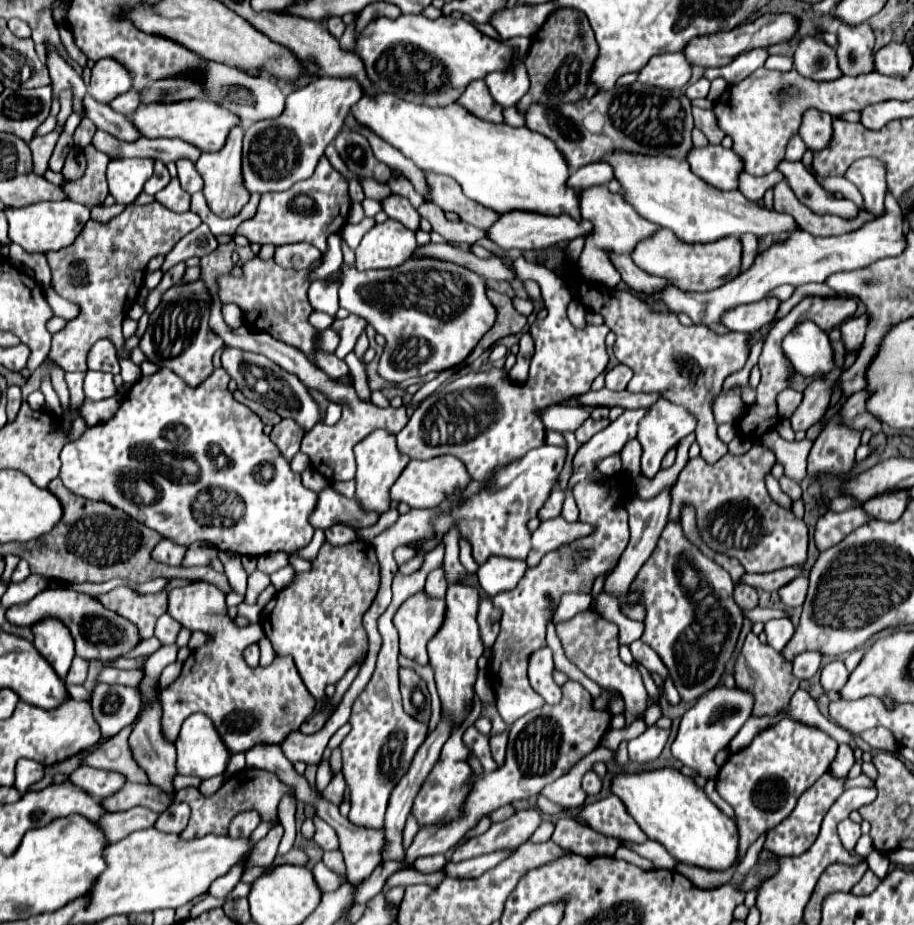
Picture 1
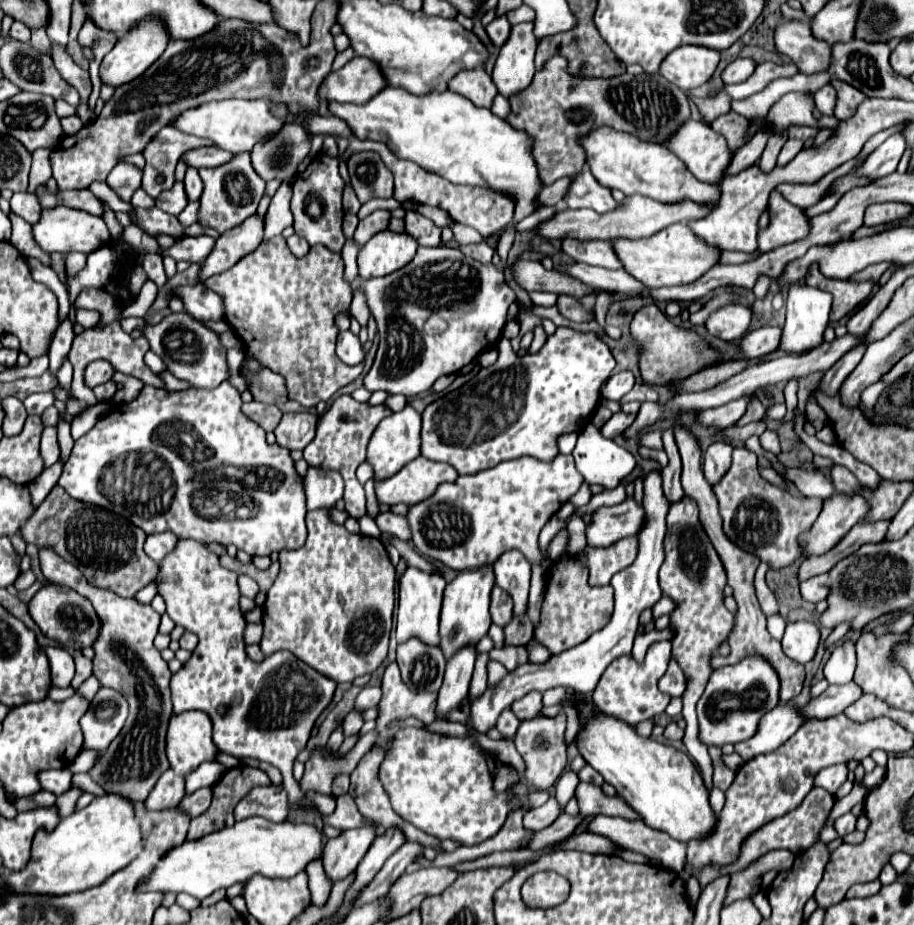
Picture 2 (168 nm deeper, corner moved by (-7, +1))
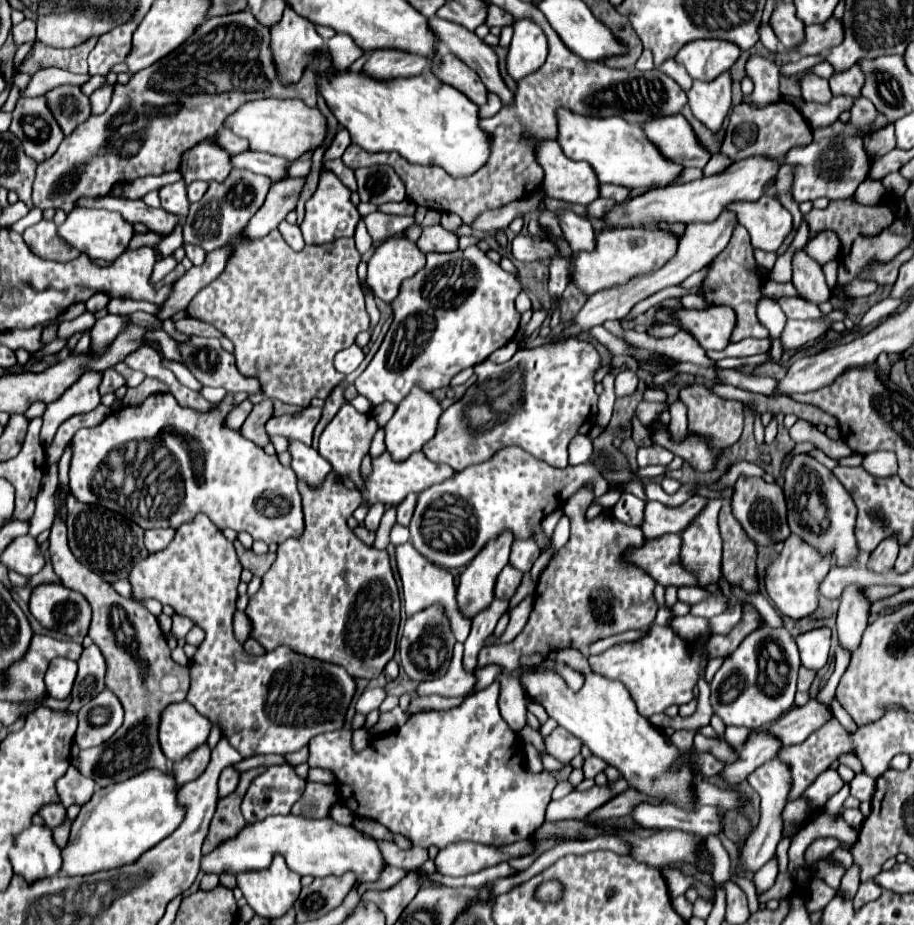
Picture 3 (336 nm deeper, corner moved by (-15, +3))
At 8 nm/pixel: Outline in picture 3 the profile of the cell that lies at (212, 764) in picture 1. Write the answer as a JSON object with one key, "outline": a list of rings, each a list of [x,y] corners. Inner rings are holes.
{"outline":[[[189,701],[171,703],[159,719],[159,743],[169,761],[179,761],[187,751],[205,743],[211,731],[211,721],[201,715]]]}

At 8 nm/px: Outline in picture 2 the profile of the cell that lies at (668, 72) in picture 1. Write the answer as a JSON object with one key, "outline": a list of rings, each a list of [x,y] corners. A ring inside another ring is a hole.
{"outline":[[[685,45],[671,51],[663,59],[659,73],[673,85],[681,87],[683,91],[689,91],[709,81],[717,63],[719,63],[719,51],[697,45]]]}

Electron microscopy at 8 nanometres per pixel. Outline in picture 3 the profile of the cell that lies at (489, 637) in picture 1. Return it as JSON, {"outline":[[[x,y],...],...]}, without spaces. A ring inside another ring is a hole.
{"outline":[[[505,565],[503,571],[499,573],[497,581],[495,581],[495,597],[499,599],[511,599],[515,589],[521,583],[521,571],[517,571],[513,565]]]}

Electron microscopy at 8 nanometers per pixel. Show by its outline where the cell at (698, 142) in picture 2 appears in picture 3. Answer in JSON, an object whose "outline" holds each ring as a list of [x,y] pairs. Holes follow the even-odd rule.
{"outline":[[[681,113],[649,119],[641,123],[641,129],[665,159],[681,167],[699,167],[701,169],[705,167],[705,163],[711,157],[697,143],[691,125],[687,123],[687,119]]]}

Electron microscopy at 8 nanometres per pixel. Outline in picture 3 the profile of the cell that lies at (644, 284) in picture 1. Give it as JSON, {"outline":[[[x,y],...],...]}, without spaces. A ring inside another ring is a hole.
{"outline":[[[557,209],[555,215],[559,219],[563,237],[569,241],[573,251],[579,251],[579,249],[591,251],[591,247],[595,247],[595,235],[593,235],[593,227],[591,227],[589,219],[581,217],[569,209]]]}

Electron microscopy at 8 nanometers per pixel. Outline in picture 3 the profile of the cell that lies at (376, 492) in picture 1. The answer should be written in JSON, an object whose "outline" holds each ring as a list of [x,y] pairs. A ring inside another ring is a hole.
{"outline":[[[415,385],[411,389],[411,393],[397,405],[395,415],[385,425],[385,445],[387,445],[387,451],[391,453],[391,457],[395,461],[403,461],[411,453],[421,451],[421,447],[435,435],[441,413],[443,413],[443,409],[441,409],[439,401],[429,391],[423,391],[419,385]]]}

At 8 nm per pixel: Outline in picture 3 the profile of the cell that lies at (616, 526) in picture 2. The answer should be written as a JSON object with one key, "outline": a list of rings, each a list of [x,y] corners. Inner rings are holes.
{"outline":[[[691,497],[681,507],[665,507],[657,501],[649,501],[645,507],[645,521],[643,521],[643,533],[645,539],[657,539],[667,533],[681,533],[687,529],[687,525],[705,509],[707,497]]]}

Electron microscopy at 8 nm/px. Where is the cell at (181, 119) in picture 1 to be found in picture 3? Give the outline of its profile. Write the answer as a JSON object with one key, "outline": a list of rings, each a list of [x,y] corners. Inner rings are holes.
{"outline":[[[261,99],[245,103],[225,119],[225,125],[239,137],[247,139],[253,151],[265,151],[285,159],[299,159],[301,155],[319,149],[329,137],[325,115],[317,107],[307,107],[301,99]]]}

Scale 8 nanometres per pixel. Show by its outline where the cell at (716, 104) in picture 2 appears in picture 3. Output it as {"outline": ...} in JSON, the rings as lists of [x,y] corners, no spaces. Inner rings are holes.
{"outline":[[[752,56],[745,67],[746,76],[754,83],[753,95],[745,97],[745,101],[755,101],[759,107],[779,101],[779,69],[771,59]]]}

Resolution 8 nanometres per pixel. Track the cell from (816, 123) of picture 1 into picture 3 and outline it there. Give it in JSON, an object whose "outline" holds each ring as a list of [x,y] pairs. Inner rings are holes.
{"outline":[[[855,63],[847,71],[833,73],[829,83],[831,83],[831,93],[833,95],[851,95],[851,97],[855,97],[855,95],[861,93],[861,87],[865,83],[865,75],[863,75],[859,63]]]}

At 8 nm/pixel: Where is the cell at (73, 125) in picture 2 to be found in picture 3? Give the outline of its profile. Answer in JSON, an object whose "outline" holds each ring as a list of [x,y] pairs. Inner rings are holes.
{"outline":[[[107,83],[107,85],[103,85],[91,93],[93,115],[106,111],[111,101],[111,95],[113,95],[113,89],[115,89],[115,83],[113,83],[113,85],[109,85],[109,83]]]}

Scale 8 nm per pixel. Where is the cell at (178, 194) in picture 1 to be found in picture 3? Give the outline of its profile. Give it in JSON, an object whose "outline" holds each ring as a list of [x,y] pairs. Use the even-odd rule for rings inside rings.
{"outline":[[[177,181],[173,185],[165,185],[159,189],[161,207],[169,213],[175,213],[179,217],[185,217],[189,211],[189,199],[187,199],[187,185],[183,181]]]}

